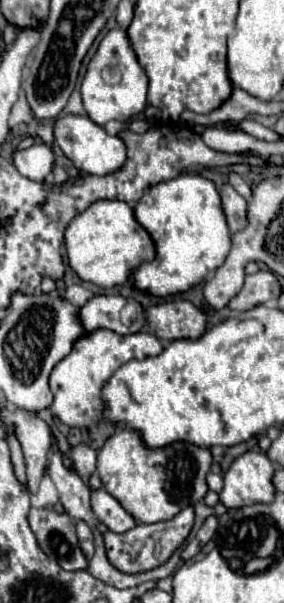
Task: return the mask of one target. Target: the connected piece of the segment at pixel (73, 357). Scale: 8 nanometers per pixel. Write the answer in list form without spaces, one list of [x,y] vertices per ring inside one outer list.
[[[100,328],[94,330],[90,334],[80,336],[74,346],[72,352],[60,360],[52,374],[50,374],[50,390],[54,394],[54,402],[50,406],[52,414],[56,414],[64,424],[68,426],[76,426],[76,428],[92,428],[98,422],[104,420],[104,400],[102,400],[102,388],[108,382],[108,378],[126,362],[130,362],[132,358],[136,360],[144,360],[148,356],[158,356],[162,352],[162,344],[160,340],[148,332],[148,330],[140,330],[136,334],[128,334],[128,336],[120,336],[112,330]]]

